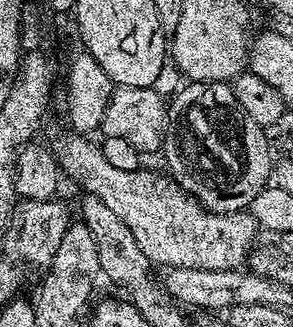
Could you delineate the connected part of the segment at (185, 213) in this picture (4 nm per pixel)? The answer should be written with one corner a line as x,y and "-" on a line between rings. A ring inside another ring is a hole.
67,131
57,141
55,156
61,172
66,178
78,181
85,188
86,194
103,199
127,227
131,227
131,235
135,235
135,243
147,255
150,262
162,261
162,266
178,266
193,269
238,269
246,264
247,256
258,240
259,224
251,212
210,213
201,206
201,202
186,195
176,184
168,185
159,181
146,171
119,171
112,163
107,163
107,155
103,155
100,144
88,136
74,131

